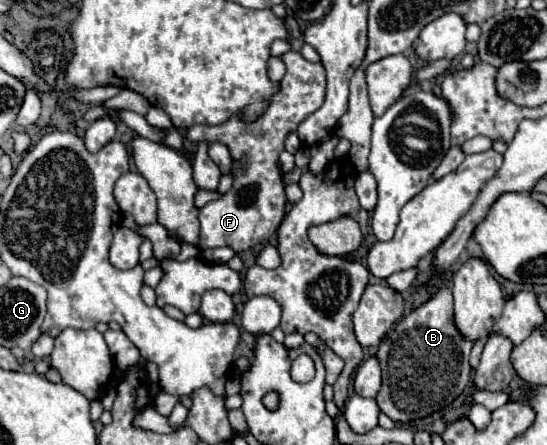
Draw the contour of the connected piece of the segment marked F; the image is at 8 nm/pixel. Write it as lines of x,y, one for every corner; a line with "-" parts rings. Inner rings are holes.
293,50
285,52
283,56
285,62
289,62
289,70
279,82
279,90
271,96
271,102
267,102
267,110
263,110
255,122
243,122
243,114
235,114
235,118
229,118
219,126
197,124
187,132
193,142
207,140
227,144
233,156
235,180
231,190
223,194
221,200
209,202
205,208
201,208
199,250
229,246
235,252
245,252
257,244
265,244
285,216
287,198
277,160
283,150
285,136
295,130
305,116
321,106
325,94
325,68
321,64
307,62
299,52

